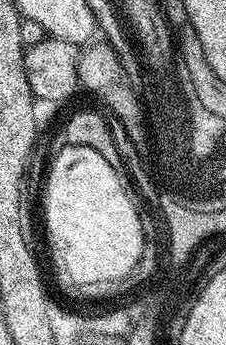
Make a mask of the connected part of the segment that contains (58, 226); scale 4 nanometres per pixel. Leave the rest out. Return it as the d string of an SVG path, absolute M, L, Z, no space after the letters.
M63 144L60 152L51 160L51 169L47 172L47 193L43 196L43 216L47 219L47 240L51 243L51 252L55 255L55 260L76 280L79 284L115 284L126 281L138 266L138 260L143 252L143 230L142 223L139 221L139 211L136 201L131 201L131 196L127 193L127 188L123 185L120 169L109 166L109 162L97 154L97 150L89 150L89 146L69 146Z

